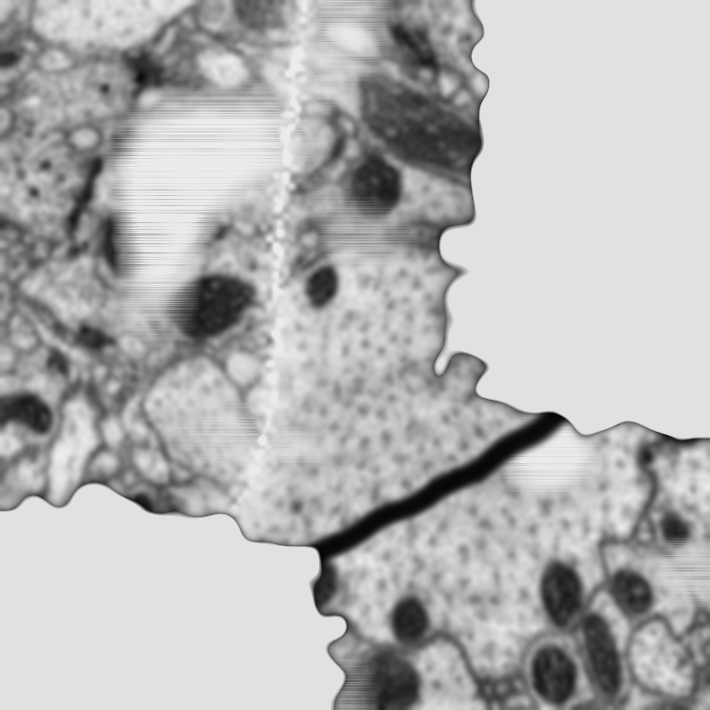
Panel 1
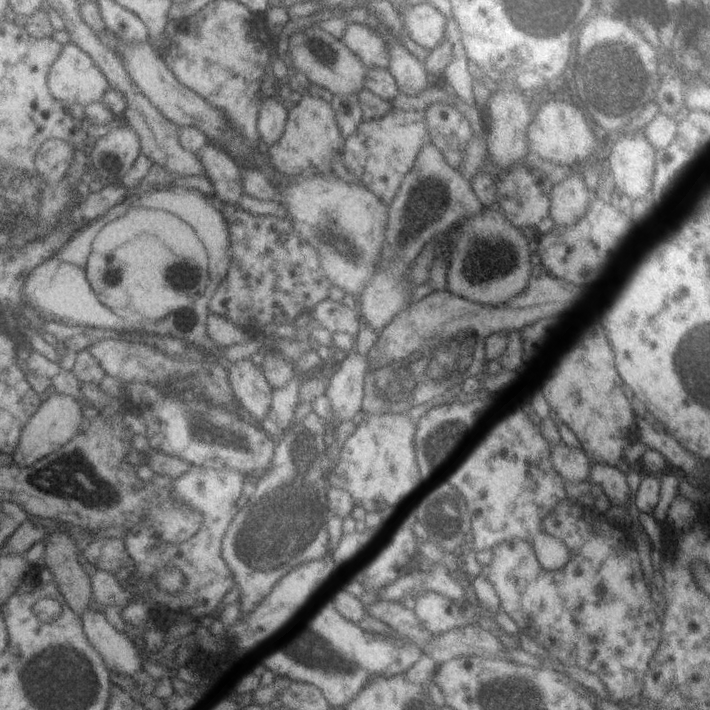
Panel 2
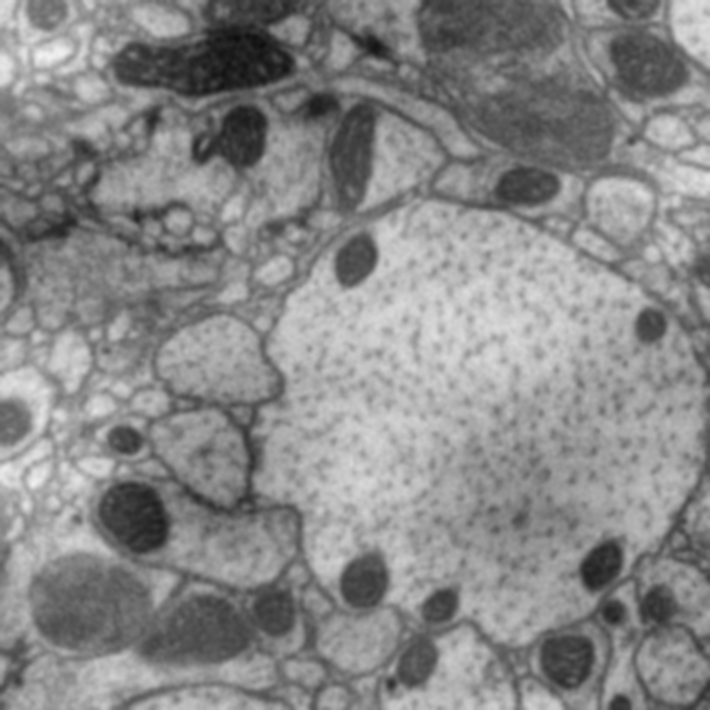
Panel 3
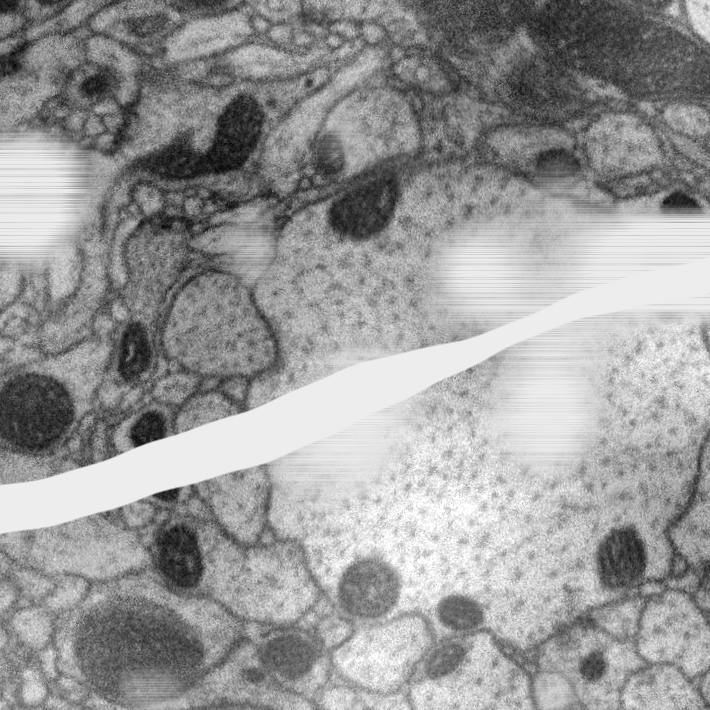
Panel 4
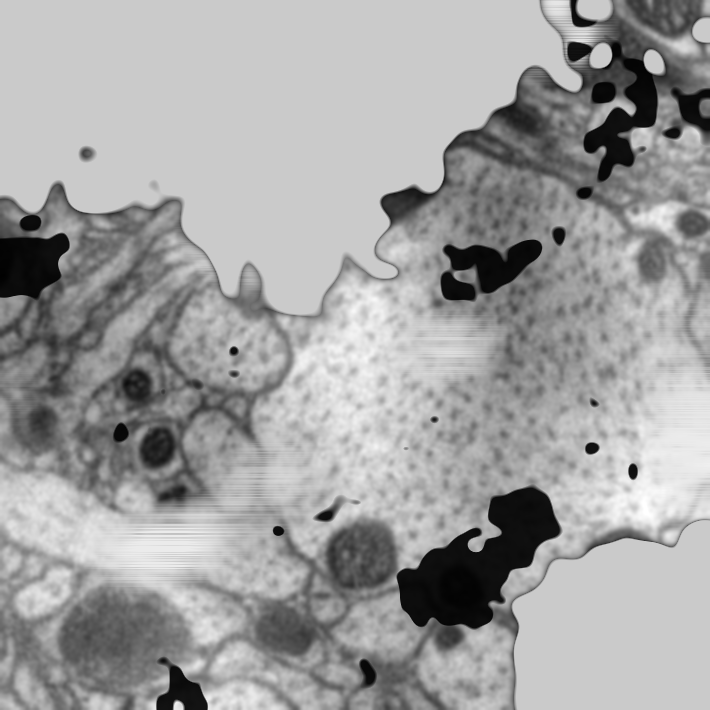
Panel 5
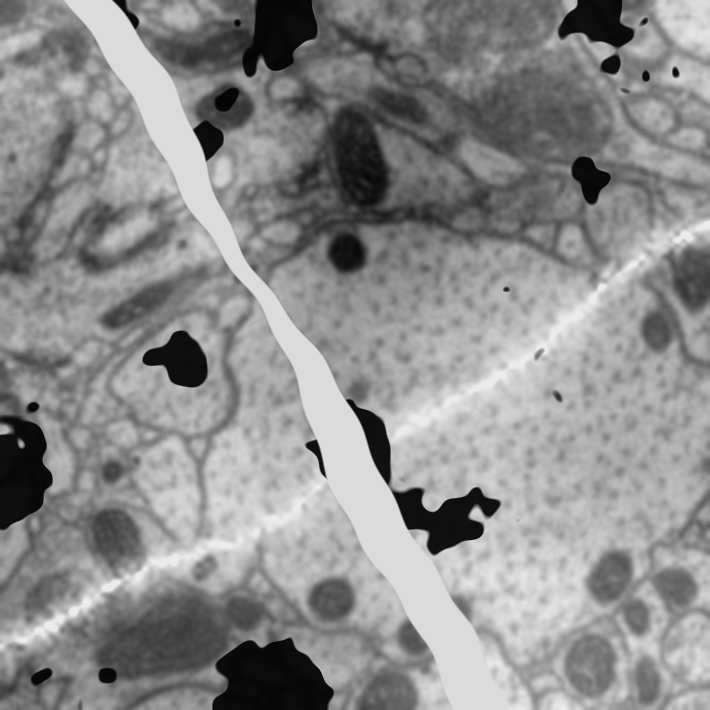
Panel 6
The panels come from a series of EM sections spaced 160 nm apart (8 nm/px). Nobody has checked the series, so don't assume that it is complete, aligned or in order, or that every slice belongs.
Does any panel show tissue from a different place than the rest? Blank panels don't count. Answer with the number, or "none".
2

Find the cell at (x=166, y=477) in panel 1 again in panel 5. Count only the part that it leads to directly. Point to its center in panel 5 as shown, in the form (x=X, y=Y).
(x=179, y=405)

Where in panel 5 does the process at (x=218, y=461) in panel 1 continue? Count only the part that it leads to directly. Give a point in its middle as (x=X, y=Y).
(x=223, y=338)

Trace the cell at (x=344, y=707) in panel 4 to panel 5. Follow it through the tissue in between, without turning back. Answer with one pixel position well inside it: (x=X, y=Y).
(x=345, y=675)

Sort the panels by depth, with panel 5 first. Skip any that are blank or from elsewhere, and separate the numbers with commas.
5, 4, 3, 6, 1

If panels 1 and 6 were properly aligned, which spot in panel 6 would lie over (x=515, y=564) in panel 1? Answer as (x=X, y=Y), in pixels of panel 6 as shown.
(x=555, y=578)

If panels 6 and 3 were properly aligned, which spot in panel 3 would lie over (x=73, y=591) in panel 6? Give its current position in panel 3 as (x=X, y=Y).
(x=71, y=576)

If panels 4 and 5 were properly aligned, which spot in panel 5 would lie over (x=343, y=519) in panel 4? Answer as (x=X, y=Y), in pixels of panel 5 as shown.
(x=324, y=494)

